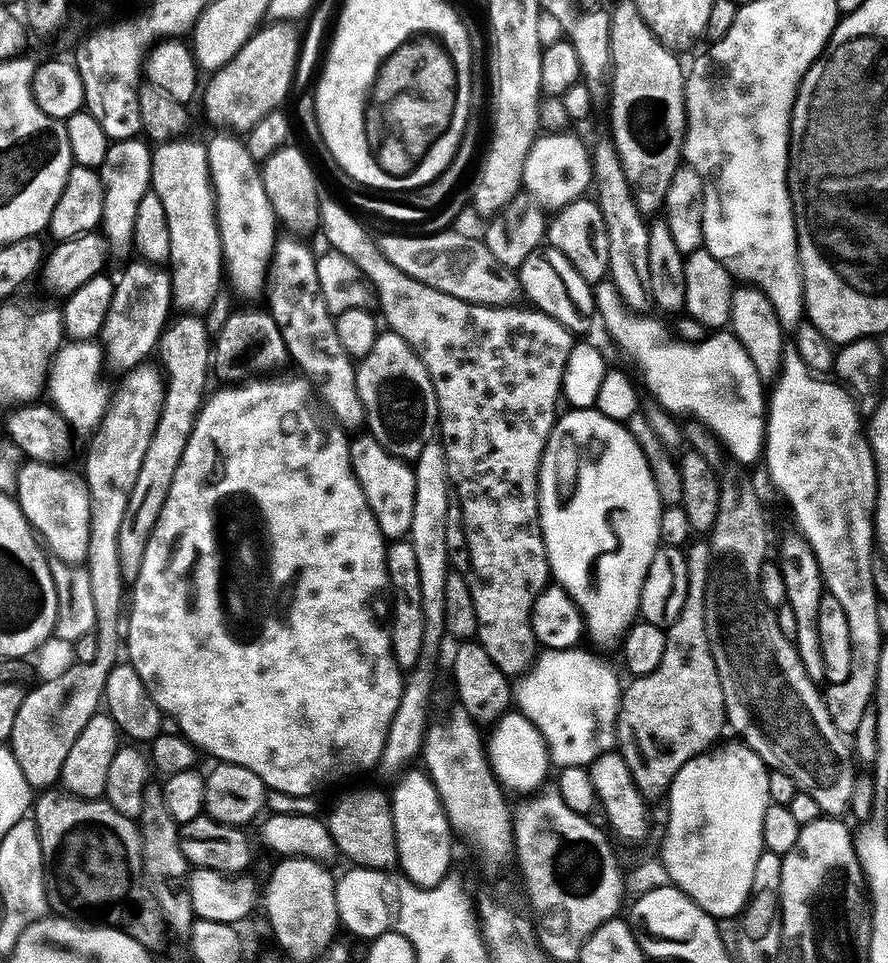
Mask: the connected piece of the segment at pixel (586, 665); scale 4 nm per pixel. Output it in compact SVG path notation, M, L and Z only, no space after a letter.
M550 648L541 651L520 678L524 680L517 679L514 684L515 707L540 731L548 748L549 761L560 770L585 767L604 752L613 751L616 744L616 716L620 712L622 680L620 684L619 678L606 665L598 660L591 660L586 653L580 651L576 648Z

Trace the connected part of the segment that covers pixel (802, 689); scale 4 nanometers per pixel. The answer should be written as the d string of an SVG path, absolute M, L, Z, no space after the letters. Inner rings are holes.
M740 472L723 473L720 476L720 501L718 502L718 518L716 525L712 527L710 536L710 547L712 549L712 563L714 565L710 573L710 596L716 599L716 608L714 604L714 616L720 619L720 629L715 629L714 639L712 640L712 657L716 663L718 670L718 682L722 682L722 698L724 699L724 715L730 728L737 732L739 739L748 747L754 749L762 758L762 762L767 764L769 769L782 774L790 774L790 778L794 778L797 789L806 794L810 794L810 798L814 798L814 802L818 802L821 813L828 818L840 818L849 811L852 802L852 791L854 790L854 782L858 775L858 768L852 765L854 763L854 748L851 743L838 730L838 726L834 726L834 722L830 718L830 710L824 704L824 697L821 689L818 687L817 681L814 681L806 674L806 666L802 666L800 655L796 653L795 643L782 630L780 618L777 609L772 609L768 605L768 600L764 597L764 592L760 589L760 575L764 572L764 559L768 556L768 524L764 521L764 508L760 505L760 496L752 489L752 484L748 480L744 480L744 476Z

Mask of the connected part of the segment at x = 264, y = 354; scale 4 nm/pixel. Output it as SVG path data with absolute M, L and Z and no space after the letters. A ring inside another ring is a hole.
M233 311L226 322L214 336L214 372L224 379L224 382L236 382L241 379L240 371L244 372L276 372L279 368L289 367L290 357L288 347L276 324L275 315L264 312Z

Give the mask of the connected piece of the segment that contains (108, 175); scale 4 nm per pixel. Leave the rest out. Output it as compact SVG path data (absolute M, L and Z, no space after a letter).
M133 138L109 143L106 158L98 169L104 187L104 209L100 218L102 229L104 228L102 236L116 256L124 256L133 251L134 214L138 214L138 202L142 202L152 183L152 148L142 141L144 140Z

